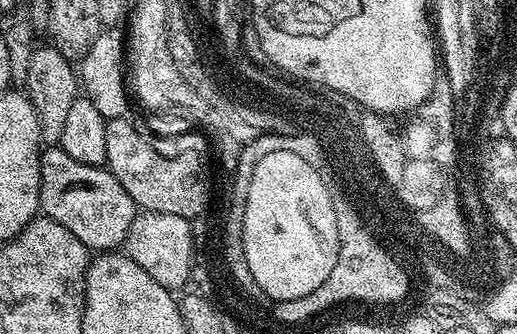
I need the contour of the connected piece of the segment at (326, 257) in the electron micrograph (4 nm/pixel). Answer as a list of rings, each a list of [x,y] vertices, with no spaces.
[[[278,152],[266,154],[264,157],[257,159],[254,164],[256,165],[250,168],[250,186],[249,193],[246,194],[245,216],[241,232],[242,251],[246,254],[246,262],[250,266],[250,274],[253,275],[254,282],[260,287],[261,293],[265,297],[268,295],[272,302],[306,298],[308,294],[313,294],[314,290],[318,289],[318,286],[326,282],[331,270],[335,267],[335,263],[338,262],[338,223],[335,221],[334,208],[331,206],[330,196],[319,174],[315,172],[314,168],[305,159],[300,158],[296,153]]]

